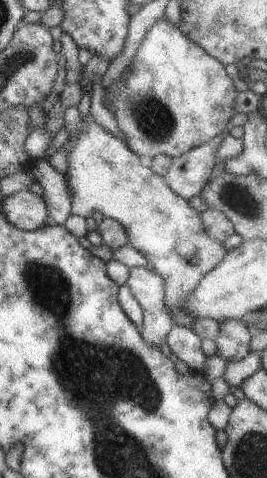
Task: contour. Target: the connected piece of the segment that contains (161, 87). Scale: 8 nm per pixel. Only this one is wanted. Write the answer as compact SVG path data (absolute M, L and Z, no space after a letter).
M164 17L146 31L127 69L104 90L104 99L108 99L108 109L125 137L125 144L141 158L145 155L153 158L158 154L173 158L226 132L226 123L234 115L233 101L238 93L224 71L224 65L210 57Z

